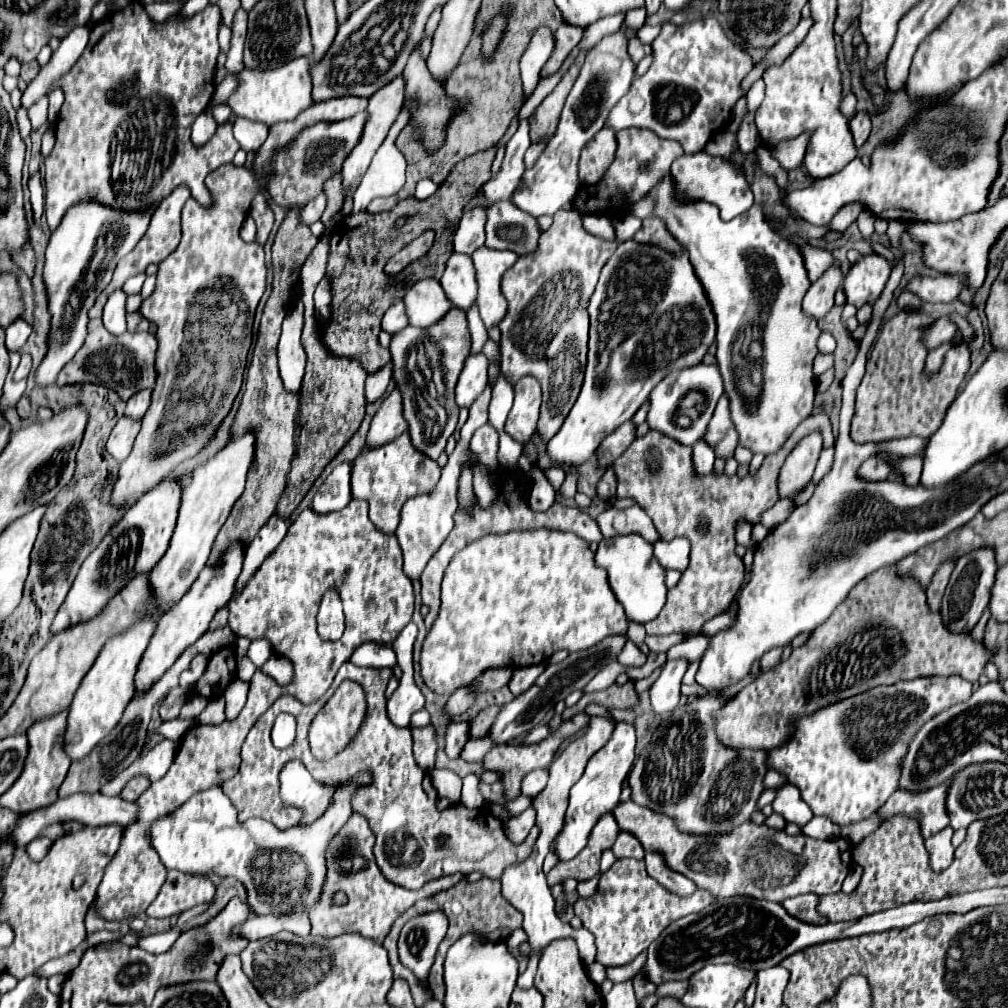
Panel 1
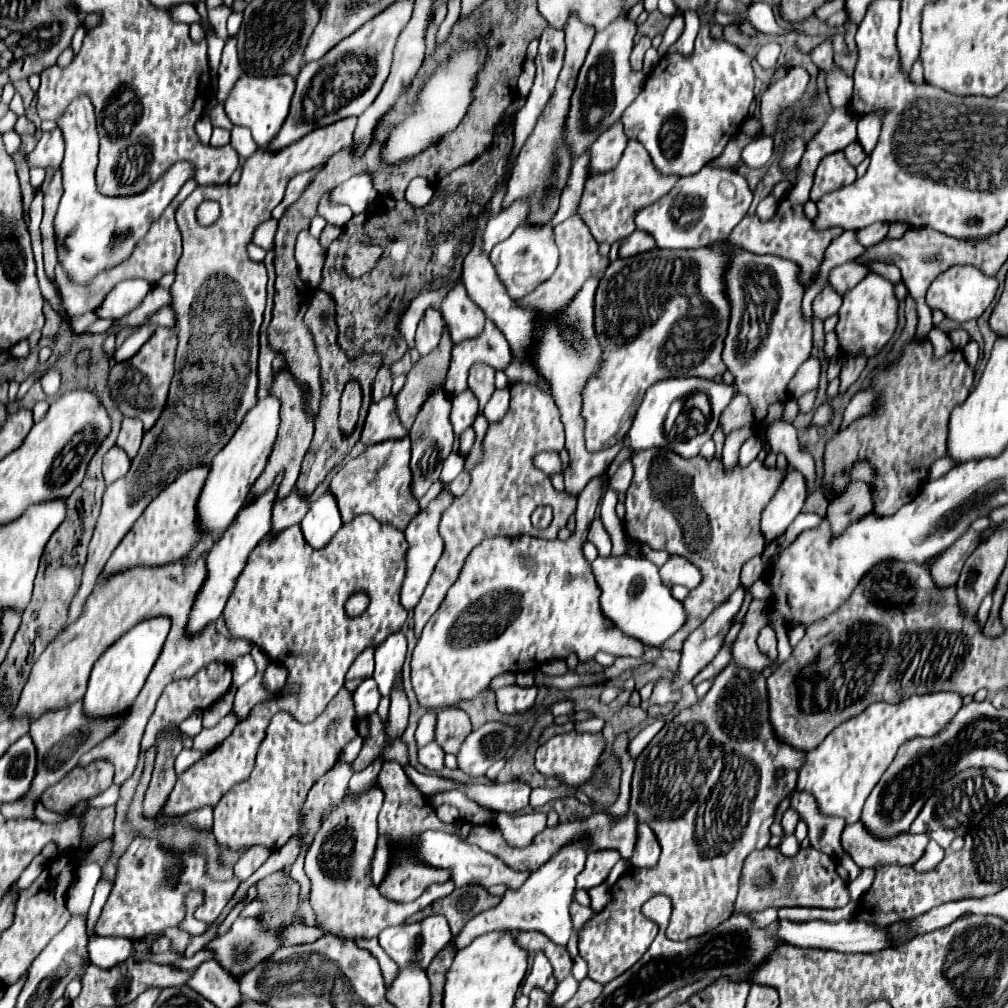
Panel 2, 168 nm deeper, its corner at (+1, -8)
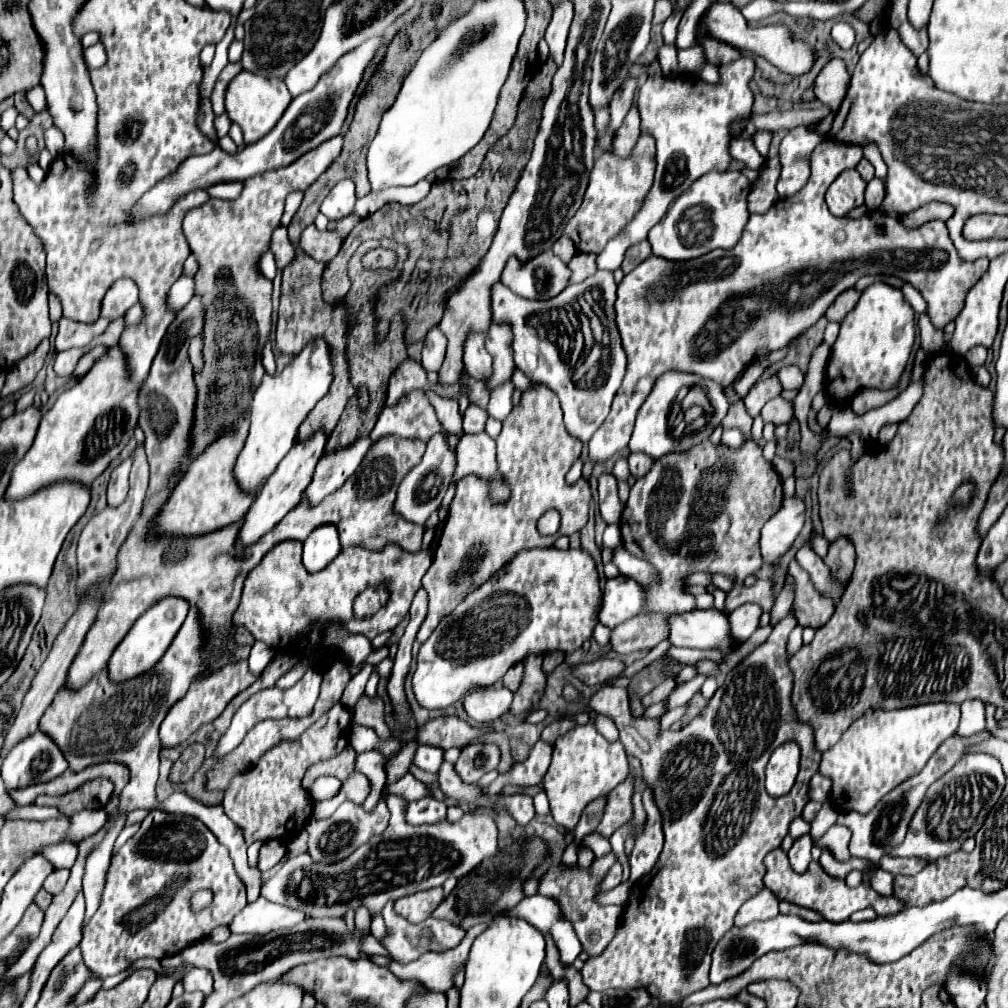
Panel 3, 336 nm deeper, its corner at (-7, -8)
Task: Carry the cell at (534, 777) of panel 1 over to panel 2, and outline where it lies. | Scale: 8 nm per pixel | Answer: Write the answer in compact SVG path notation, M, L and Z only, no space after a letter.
M511 780L505 784L463 784L459 788L469 800L487 808L491 812L513 814L529 806L531 788L519 780Z

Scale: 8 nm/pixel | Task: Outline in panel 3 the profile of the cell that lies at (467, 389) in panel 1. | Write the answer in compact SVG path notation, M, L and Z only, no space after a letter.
M469 404L465 414L463 414L463 430L465 430L465 434L483 432L487 418L489 418L487 410L483 410L483 408L475 406L475 404Z

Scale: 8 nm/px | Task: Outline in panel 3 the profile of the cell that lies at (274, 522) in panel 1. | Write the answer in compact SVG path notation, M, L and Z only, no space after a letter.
M361 438L361 442L353 442L349 448L341 448L329 456L323 456L315 466L311 484L305 488L305 498L315 504L337 490L357 470L369 446L369 438Z

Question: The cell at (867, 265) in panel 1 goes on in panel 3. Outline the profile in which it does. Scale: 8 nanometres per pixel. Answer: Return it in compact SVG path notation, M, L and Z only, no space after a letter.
M875 282L861 292L857 306L843 318L837 342L827 362L827 392L835 404L849 402L857 390L871 386L889 390L907 366L915 340L915 310L903 300L897 286Z

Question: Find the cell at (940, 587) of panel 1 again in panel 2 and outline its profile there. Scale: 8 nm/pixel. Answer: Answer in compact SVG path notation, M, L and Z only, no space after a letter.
M977 518L977 522L973 522L973 526L969 526L969 530L949 550L945 550L941 558L937 558L937 562L933 562L931 576L939 588L947 588L957 582L965 560L977 548L983 532L989 526L991 526L989 518Z

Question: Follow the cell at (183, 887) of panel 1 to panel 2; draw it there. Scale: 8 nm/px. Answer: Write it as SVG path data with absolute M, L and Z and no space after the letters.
M137 836L117 864L117 876L113 882L113 892L97 920L94 932L100 936L123 936L129 940L143 940L149 934L163 934L167 928L177 928L185 918L185 894L193 888L205 892L205 902L195 910L195 918L207 924L215 922L227 902L235 896L239 880L229 882L215 880L207 874L207 856L203 848L189 850L169 850L155 840Z

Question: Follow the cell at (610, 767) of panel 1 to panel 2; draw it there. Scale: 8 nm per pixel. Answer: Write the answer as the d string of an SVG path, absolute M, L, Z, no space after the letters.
M581 840L581 842L573 842L573 844L565 846L547 864L543 864L537 872L533 872L521 888L507 890L507 894L503 896L503 900L497 906L471 918L465 924L465 928L455 936L455 940L453 940L455 950L465 948L467 944L473 942L473 938L493 932L493 930L541 932L555 944L565 946L569 942L569 936L573 930L571 916L569 916L569 904L571 904L573 892L575 892L575 878L583 870L585 858L587 858L587 842Z

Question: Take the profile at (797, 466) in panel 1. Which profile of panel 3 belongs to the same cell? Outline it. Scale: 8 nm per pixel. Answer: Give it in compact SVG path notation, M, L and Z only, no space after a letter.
M799 496L785 498L781 508L765 522L761 530L763 562L771 564L783 556L799 536L805 522L805 502Z

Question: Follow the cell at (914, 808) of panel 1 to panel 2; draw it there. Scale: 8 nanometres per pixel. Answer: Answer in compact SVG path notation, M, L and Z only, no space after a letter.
M859 822L845 824L841 834L843 850L853 858L859 868L881 868L881 866L909 866L915 864L929 838L925 834L899 834L893 840L873 838Z

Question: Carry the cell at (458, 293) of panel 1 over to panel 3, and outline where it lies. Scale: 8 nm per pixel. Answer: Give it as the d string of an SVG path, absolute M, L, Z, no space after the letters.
M473 332L465 340L463 362L465 362L465 370L475 380L487 378L489 376L489 370L491 370L491 356L489 356L489 352L485 348L487 334L489 332Z

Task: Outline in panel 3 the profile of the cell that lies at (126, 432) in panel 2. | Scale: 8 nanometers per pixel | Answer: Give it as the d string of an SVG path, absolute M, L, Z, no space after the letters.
M137 444L135 450L131 452L131 460L133 460L133 468L131 468L131 490L129 490L129 496L127 500L117 506L117 508L111 508L107 506L103 512L95 514L87 526L83 528L81 532L81 538L79 538L79 548L77 548L77 566L79 566L79 594L85 594L93 584L97 582L103 582L105 576L111 576L117 562L117 552L121 548L121 544L125 542L127 534L131 532L133 524L137 522L139 514L141 514L141 508L143 508L143 500L145 500L145 492L147 492L147 486L149 486L149 464L147 464L147 456L145 456L145 448L143 444Z

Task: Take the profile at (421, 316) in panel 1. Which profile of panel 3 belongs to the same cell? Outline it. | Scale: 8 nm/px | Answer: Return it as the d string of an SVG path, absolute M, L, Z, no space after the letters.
M433 326L433 328L427 332L427 336L425 336L421 366L423 366L425 370L437 372L437 370L441 368L443 358L445 358L445 346L447 346L445 334L439 330L439 326Z

